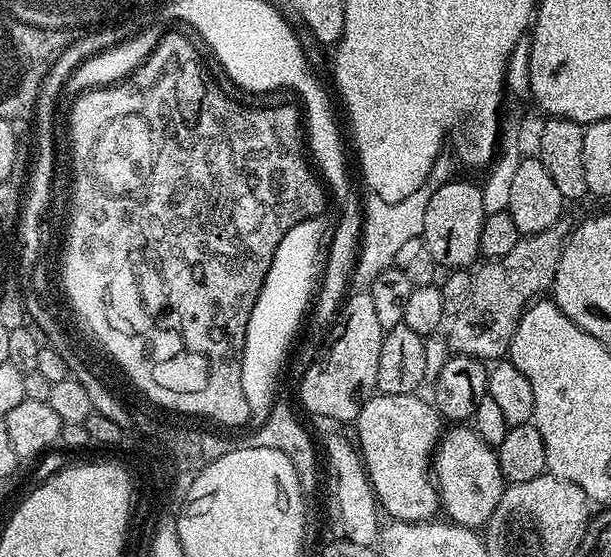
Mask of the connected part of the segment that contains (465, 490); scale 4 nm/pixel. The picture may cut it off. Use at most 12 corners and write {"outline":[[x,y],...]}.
{"outline":[[456,424],[434,451],[453,523],[483,527],[506,483],[493,447]]}

